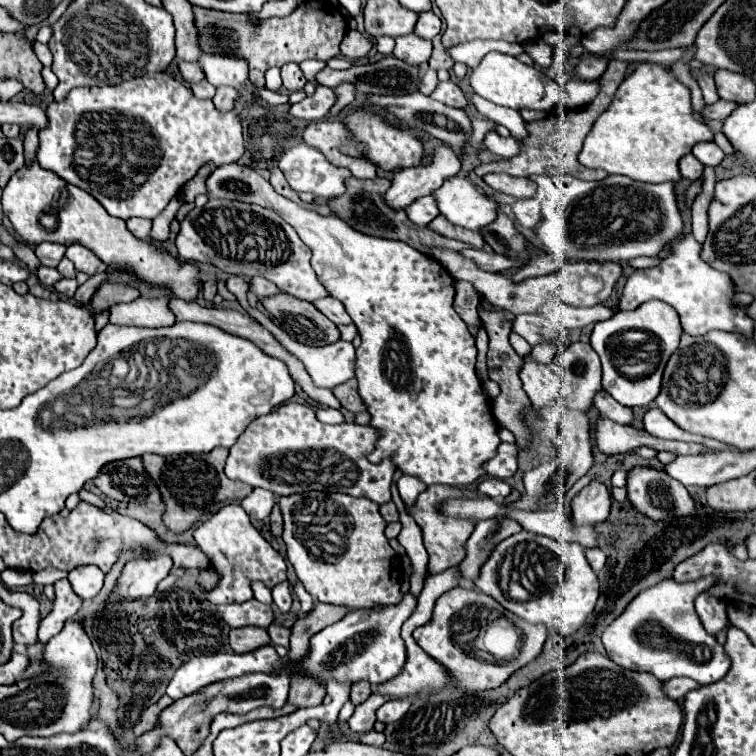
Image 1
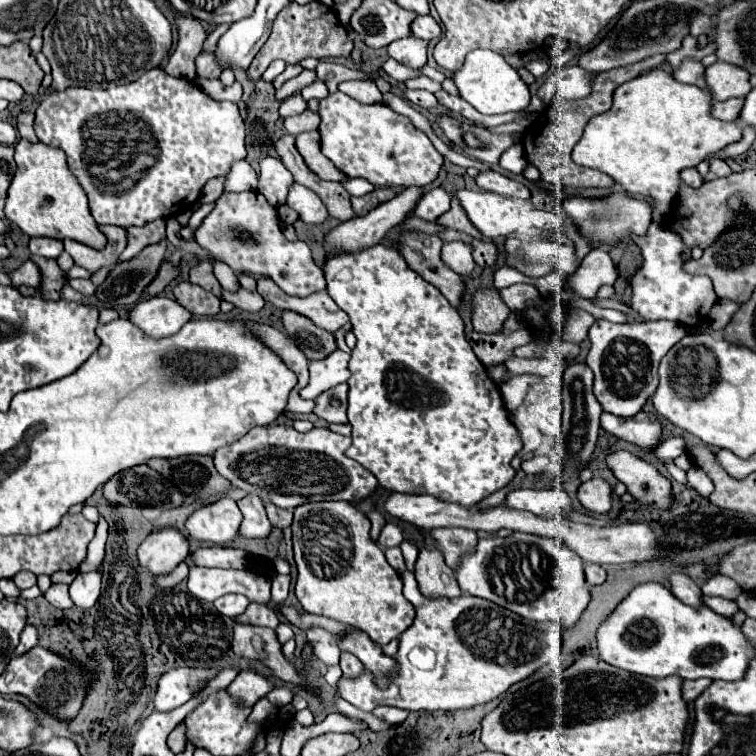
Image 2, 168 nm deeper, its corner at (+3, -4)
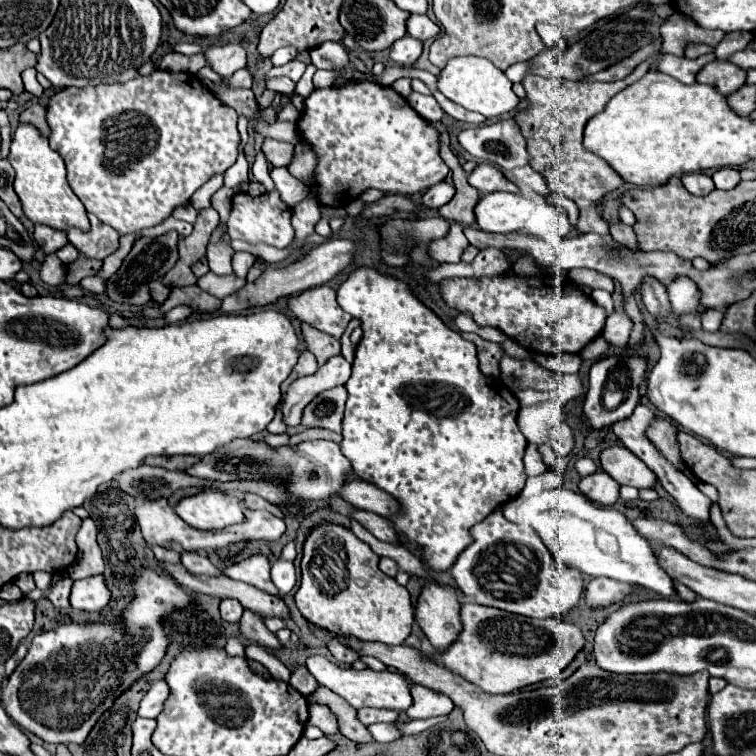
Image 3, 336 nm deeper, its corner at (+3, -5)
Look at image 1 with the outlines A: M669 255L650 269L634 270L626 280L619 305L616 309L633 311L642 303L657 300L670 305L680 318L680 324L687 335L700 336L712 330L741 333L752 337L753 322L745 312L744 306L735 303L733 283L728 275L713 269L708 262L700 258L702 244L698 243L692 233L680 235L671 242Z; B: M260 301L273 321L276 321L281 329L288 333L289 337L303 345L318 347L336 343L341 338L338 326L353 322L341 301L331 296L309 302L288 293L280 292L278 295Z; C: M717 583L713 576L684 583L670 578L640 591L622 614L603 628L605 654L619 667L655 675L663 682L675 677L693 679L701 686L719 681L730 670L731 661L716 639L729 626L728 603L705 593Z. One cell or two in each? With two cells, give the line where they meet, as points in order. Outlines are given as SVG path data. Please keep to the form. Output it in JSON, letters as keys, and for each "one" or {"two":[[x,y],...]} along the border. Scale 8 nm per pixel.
{"A":"one","B":{"two":[[313,302],[324,314],[337,326]]},"C":{"two":[[704,592],[694,600],[694,610],[704,628],[715,636]]}}

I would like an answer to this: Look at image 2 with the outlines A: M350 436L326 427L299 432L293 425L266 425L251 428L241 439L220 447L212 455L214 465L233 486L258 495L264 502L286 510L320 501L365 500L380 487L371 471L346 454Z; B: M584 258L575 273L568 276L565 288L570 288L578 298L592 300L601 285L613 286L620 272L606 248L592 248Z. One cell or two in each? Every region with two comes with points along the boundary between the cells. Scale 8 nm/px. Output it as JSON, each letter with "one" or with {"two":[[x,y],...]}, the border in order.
{"A":"one","B":"one"}

